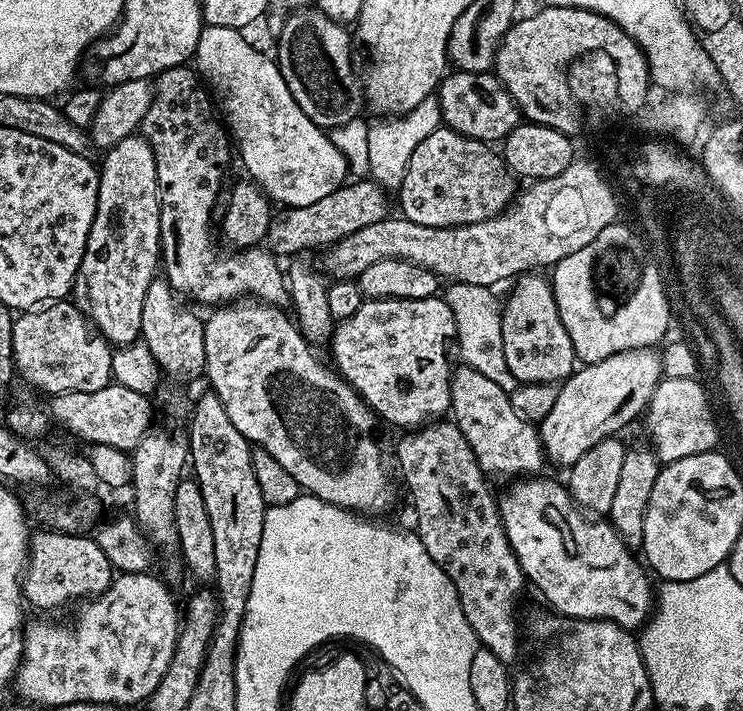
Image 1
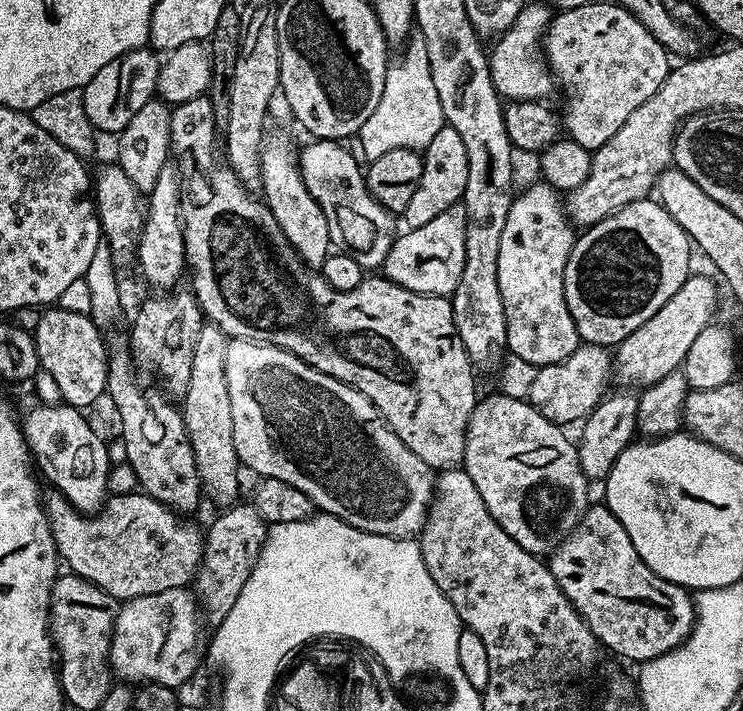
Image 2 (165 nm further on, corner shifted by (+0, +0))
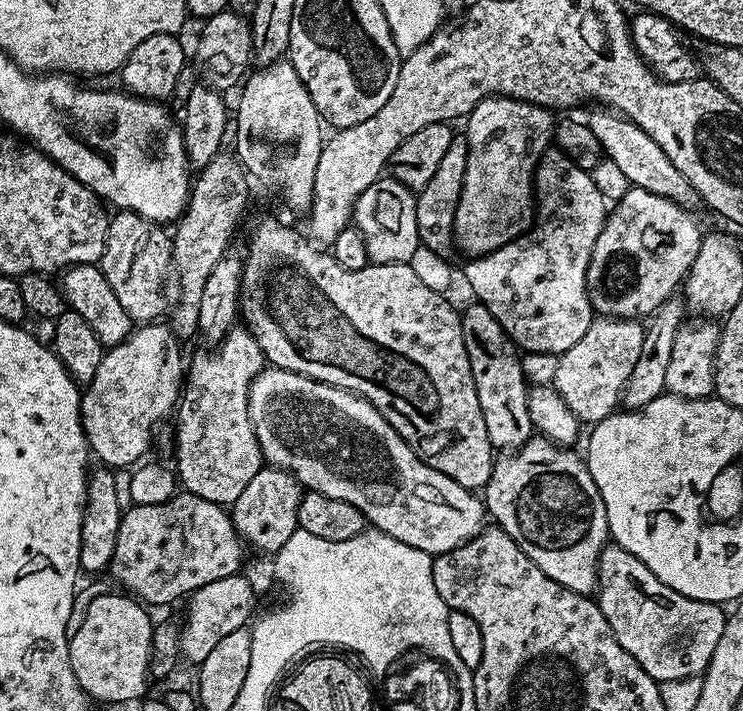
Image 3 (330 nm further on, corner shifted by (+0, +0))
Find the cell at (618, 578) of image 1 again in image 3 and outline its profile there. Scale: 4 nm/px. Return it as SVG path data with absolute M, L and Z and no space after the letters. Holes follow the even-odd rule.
M609 542L600 551L600 561L596 567L595 599L600 605L606 622L610 622L610 630L630 654L657 682L670 680L687 680L699 677L708 669L710 658L714 654L714 646L718 646L718 638L722 638L722 630L726 619L726 612L720 604L710 604L706 600L695 600L683 596L678 590L666 586L648 567L634 554L630 554L621 544Z

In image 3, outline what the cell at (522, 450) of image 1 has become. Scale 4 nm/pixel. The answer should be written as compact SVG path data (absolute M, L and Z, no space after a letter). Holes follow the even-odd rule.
M533 438L523 448L513 451L495 461L492 465L492 477L482 489L482 499L486 512L492 516L495 523L527 556L532 559L534 566L542 570L554 582L564 588L585 594L595 593L596 567L600 561L600 551L609 543L608 519L606 506L602 502L602 494L598 494L598 486L588 472L585 457L576 450L569 450L559 444L553 444L543 438Z

